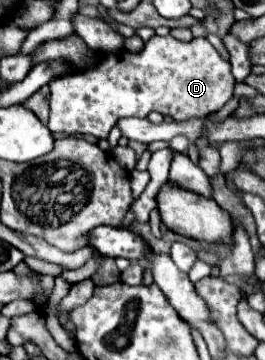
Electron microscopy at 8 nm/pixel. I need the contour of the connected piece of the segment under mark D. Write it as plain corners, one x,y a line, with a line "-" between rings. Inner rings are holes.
74,33
64,39
44,41
32,53
34,65
48,59
60,59
76,65
76,69
68,75
60,75
50,81
50,131
70,135
88,133
98,139
106,139
110,129
116,125
116,119
146,117
150,111
158,111
174,121
204,119
232,97
236,83
230,63
218,55
206,37
184,43
172,35
154,35
138,53
130,53
126,49
100,53
92,57
92,63
88,63
88,57
90,49

